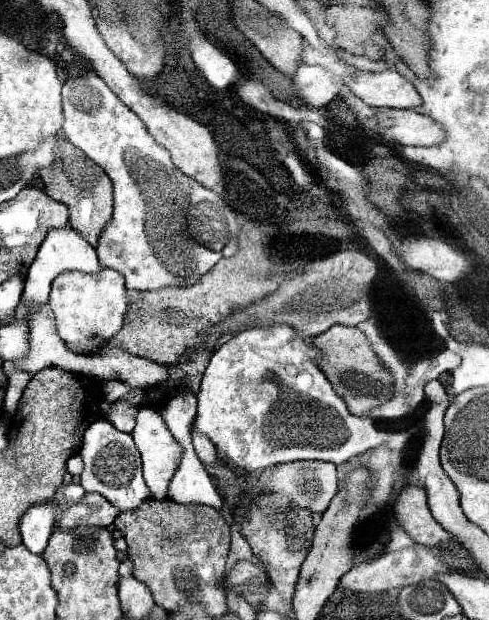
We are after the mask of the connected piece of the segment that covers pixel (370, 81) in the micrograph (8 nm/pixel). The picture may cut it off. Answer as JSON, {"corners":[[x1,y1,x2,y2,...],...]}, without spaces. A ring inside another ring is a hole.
{"corners":[[395,70,353,72,353,74,345,76,345,86,351,90,351,94,355,94,357,98,361,98,365,104,369,104,373,108,419,108,419,104,421,104,421,98,419,98,417,90,413,88,413,84]]}

